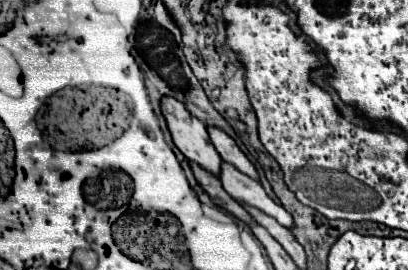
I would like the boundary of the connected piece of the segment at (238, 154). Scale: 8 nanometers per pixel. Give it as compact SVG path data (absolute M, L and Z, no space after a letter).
M207 126L207 132L209 132L209 138L211 138L211 144L215 146L215 150L219 152L219 156L227 162L231 162L237 170L241 170L243 174L251 176L257 180L257 170L255 166L249 162L249 158L239 150L239 146L235 144L235 140L231 136L227 136L221 128L211 128Z

